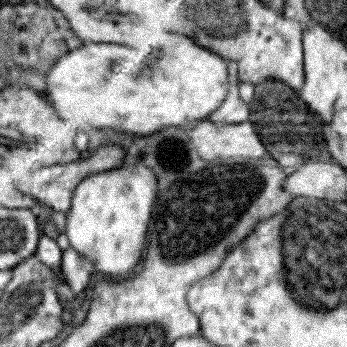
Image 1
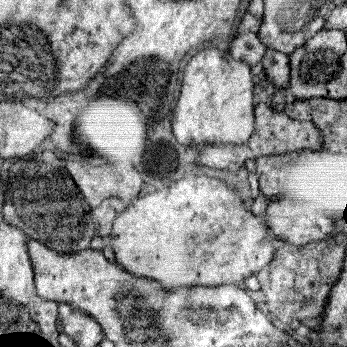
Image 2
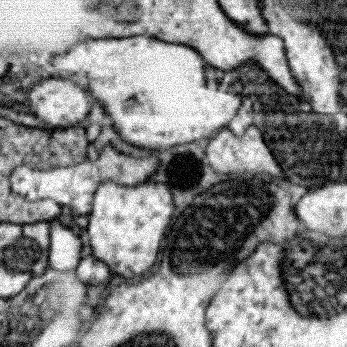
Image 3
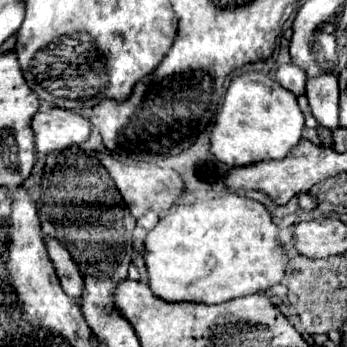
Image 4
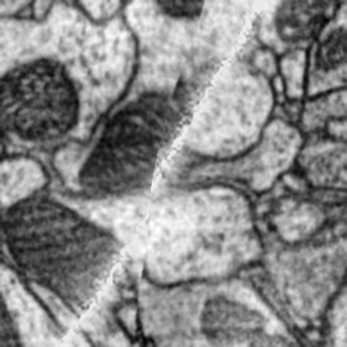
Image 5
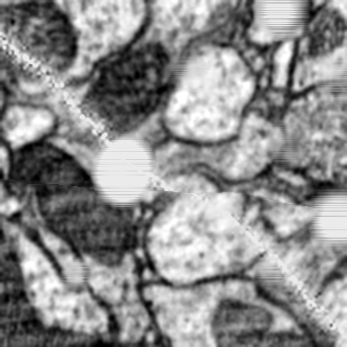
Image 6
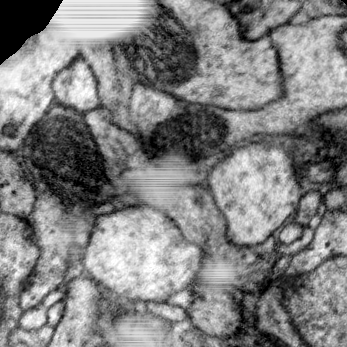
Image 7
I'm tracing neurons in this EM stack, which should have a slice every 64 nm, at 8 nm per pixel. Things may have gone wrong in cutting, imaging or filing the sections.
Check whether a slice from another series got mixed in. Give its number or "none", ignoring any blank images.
none

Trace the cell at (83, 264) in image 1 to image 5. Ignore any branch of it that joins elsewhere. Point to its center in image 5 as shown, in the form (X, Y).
(268, 64)

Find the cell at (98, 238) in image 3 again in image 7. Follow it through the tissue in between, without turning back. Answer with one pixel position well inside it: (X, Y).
(257, 194)

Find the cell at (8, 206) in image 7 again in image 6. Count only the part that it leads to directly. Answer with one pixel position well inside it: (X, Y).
(67, 260)

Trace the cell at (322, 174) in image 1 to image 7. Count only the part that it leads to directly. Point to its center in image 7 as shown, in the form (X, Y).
(75, 87)

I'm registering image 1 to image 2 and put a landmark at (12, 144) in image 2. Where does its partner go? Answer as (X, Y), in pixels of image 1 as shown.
(326, 171)

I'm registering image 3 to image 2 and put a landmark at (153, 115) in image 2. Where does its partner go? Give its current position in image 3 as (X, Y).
(189, 214)

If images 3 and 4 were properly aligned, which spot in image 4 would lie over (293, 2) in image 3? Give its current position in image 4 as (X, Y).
(58, 340)

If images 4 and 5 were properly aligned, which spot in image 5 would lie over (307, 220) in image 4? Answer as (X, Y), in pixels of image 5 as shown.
(290, 198)

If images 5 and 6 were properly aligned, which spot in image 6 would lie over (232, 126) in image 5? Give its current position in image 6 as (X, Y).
(211, 105)

